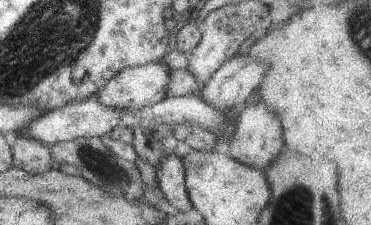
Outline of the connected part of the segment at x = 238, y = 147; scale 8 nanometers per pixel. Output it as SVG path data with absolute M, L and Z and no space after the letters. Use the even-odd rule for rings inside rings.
M253 101L248 107L246 106L238 117L234 137L229 143L230 153L228 156L232 159L252 168L268 168L276 155L282 151L282 145L284 145L280 117L266 103Z

